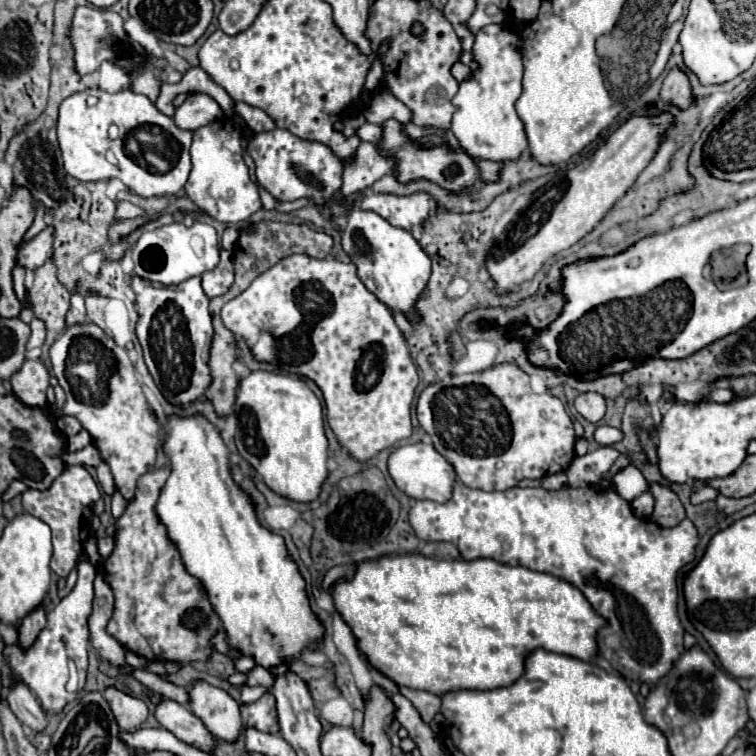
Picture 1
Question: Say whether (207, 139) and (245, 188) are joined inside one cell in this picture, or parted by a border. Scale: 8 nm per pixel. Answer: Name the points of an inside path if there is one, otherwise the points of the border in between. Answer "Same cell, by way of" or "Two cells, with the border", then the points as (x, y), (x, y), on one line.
Same cell, by way of (221, 166)

